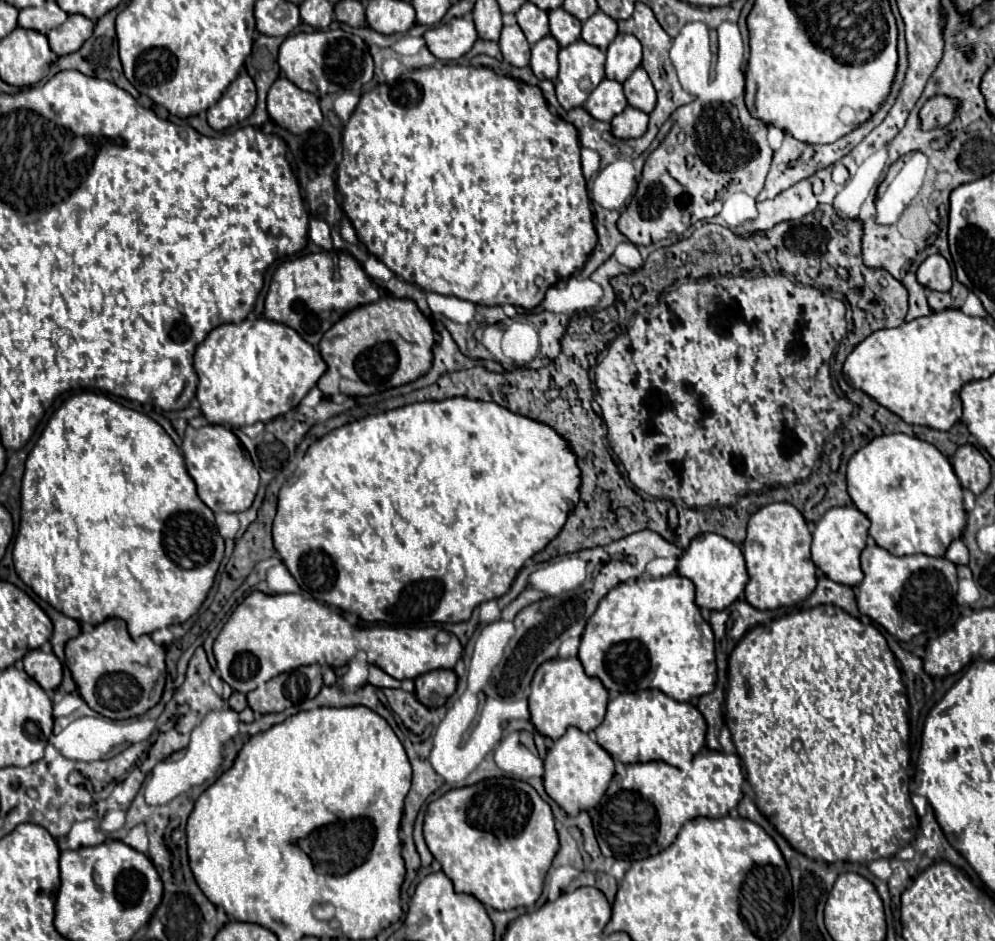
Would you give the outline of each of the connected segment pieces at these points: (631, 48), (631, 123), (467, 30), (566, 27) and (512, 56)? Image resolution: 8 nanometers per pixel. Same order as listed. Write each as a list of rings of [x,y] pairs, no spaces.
[[[619,33],[607,49],[605,77],[623,83],[641,65],[641,43],[635,35]]]
[[[625,107],[625,111],[615,115],[613,121],[611,121],[613,135],[619,137],[619,139],[641,137],[647,131],[647,121],[649,121],[649,115],[643,113],[641,109]]]
[[[455,17],[445,25],[431,27],[425,35],[429,51],[439,59],[459,59],[471,51],[473,43],[479,39],[473,19]]]
[[[565,9],[549,11],[549,27],[551,35],[561,47],[567,47],[581,37],[581,21],[577,17],[571,17],[571,13]]]
[[[507,25],[501,31],[499,47],[503,53],[503,59],[511,63],[513,67],[527,67],[531,59],[531,47],[521,31],[519,25]]]

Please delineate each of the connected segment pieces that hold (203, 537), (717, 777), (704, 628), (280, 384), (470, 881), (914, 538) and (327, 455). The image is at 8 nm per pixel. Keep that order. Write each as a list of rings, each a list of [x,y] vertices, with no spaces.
[[[93,391],[71,395],[65,401],[65,405],[61,405],[55,411],[55,415],[47,423],[43,435],[39,437],[37,445],[33,447],[25,463],[25,475],[23,475],[23,485],[21,485],[21,525],[19,525],[15,545],[13,545],[13,563],[15,563],[17,575],[43,601],[53,605],[63,615],[75,621],[91,623],[91,625],[99,625],[109,617],[119,617],[127,621],[127,629],[131,637],[139,637],[145,633],[153,633],[155,629],[169,627],[171,623],[183,623],[193,613],[197,613],[197,609],[205,601],[215,581],[217,569],[223,561],[223,551],[225,551],[225,543],[217,531],[213,511],[207,509],[207,505],[199,499],[195,483],[191,481],[185,469],[181,449],[173,443],[173,439],[165,433],[165,429],[159,423],[155,423],[153,419],[149,419],[147,415],[139,411],[127,409],[119,405],[117,401],[101,393],[93,393]]]
[[[709,751],[709,755],[695,755],[689,769],[677,769],[667,765],[665,761],[649,761],[649,763],[631,763],[625,765],[625,775],[617,779],[617,785],[611,785],[607,793],[603,795],[599,807],[595,809],[597,825],[599,825],[599,835],[603,841],[611,847],[613,855],[617,859],[645,859],[651,855],[657,855],[665,847],[669,847],[681,825],[693,817],[723,817],[731,809],[737,807],[739,799],[743,797],[743,769],[741,769],[741,759],[737,755],[729,755],[723,751]]]
[[[681,575],[659,579],[637,579],[611,589],[587,621],[579,645],[579,661],[587,675],[599,677],[609,691],[633,693],[641,689],[659,689],[675,701],[689,701],[715,689],[715,641],[711,625],[701,617],[695,603],[695,585]]]
[[[269,319],[215,327],[197,347],[193,365],[199,377],[197,399],[205,419],[231,427],[265,423],[291,411],[327,371],[319,351],[307,345],[295,329]]]
[[[509,777],[485,779],[469,787],[451,789],[429,803],[423,835],[429,851],[443,865],[443,873],[453,881],[455,891],[469,893],[477,897],[485,907],[493,907],[499,911],[531,907],[539,899],[545,875],[555,853],[559,851],[559,835],[555,831],[551,807],[529,783]]]
[[[905,433],[871,439],[849,459],[847,485],[855,507],[871,521],[869,535],[893,555],[925,553],[943,557],[949,543],[963,535],[961,483],[949,459],[927,441]]]
[[[449,397],[449,399],[443,399],[443,401],[419,401],[419,403],[403,405],[403,407],[379,413],[379,415],[367,415],[363,419],[357,419],[357,421],[347,423],[343,427],[337,427],[331,433],[327,433],[325,437],[317,439],[307,449],[301,463],[297,465],[295,475],[279,491],[279,507],[277,507],[275,523],[273,523],[273,541],[275,541],[275,549],[279,551],[283,563],[287,565],[287,569],[291,571],[295,581],[299,583],[301,591],[305,595],[309,595],[311,599],[315,599],[315,601],[333,605],[333,607],[337,607],[345,613],[357,613],[363,621],[379,621],[379,623],[387,623],[387,625],[393,625],[393,627],[421,627],[421,625],[433,625],[433,623],[461,623],[461,621],[467,621],[471,617],[471,611],[477,605],[503,597],[509,591],[509,587],[513,585],[517,573],[523,569],[525,561],[531,559],[535,553],[543,551],[561,533],[563,525],[567,523],[567,517],[571,515],[571,509],[575,509],[575,505],[579,503],[579,485],[581,485],[581,469],[577,465],[577,455],[569,447],[569,441],[565,437],[561,437],[559,433],[555,433],[555,429],[551,429],[549,425],[543,425],[541,421],[531,421],[529,417],[523,417],[519,413],[511,413],[507,407],[495,405],[495,401],[471,401],[469,397]]]

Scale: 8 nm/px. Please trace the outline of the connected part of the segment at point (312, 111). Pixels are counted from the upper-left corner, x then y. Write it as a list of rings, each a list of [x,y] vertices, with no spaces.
[[[279,77],[271,85],[267,93],[267,111],[277,125],[295,135],[311,131],[323,121],[319,98],[299,89],[285,77]]]

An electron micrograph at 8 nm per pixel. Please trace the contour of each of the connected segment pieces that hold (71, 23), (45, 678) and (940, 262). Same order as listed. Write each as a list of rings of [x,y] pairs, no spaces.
[[[69,15],[69,19],[47,33],[51,51],[55,55],[69,55],[75,53],[93,33],[93,23],[83,15]]]
[[[33,649],[23,657],[25,671],[29,677],[33,677],[45,691],[53,691],[61,683],[63,665],[53,653],[45,653],[41,649]]]
[[[941,255],[927,257],[917,269],[917,281],[933,291],[949,291],[951,289],[951,267]]]

